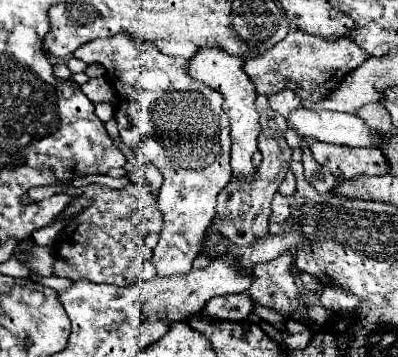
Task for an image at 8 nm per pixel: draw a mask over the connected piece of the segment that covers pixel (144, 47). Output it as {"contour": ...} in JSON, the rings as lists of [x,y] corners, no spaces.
{"contour":[[[115,35],[109,39],[97,39],[93,43],[85,43],[79,47],[73,57],[85,61],[87,65],[99,63],[107,69],[107,79],[113,83],[119,95],[119,107],[115,111],[115,119],[119,123],[119,135],[125,145],[133,151],[145,155],[151,163],[159,167],[165,181],[157,197],[157,207],[163,213],[163,229],[157,247],[153,249],[153,265],[159,275],[185,275],[193,269],[195,257],[201,253],[203,239],[213,221],[217,195],[231,181],[229,167],[229,119],[221,109],[223,97],[195,81],[187,73],[187,59],[163,55],[153,43],[137,43],[127,35]]]}

